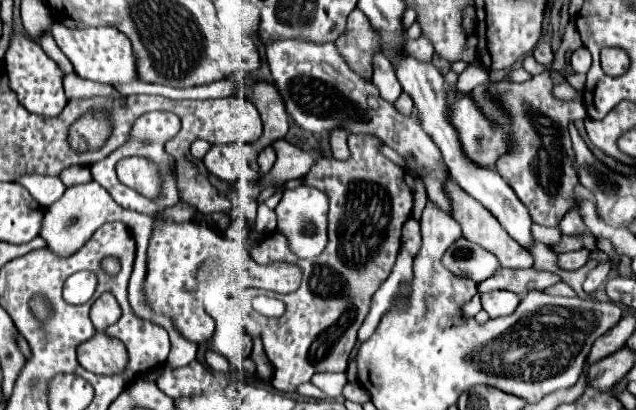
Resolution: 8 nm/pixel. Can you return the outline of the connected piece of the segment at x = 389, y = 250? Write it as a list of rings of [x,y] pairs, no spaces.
[[[348,136],[350,158],[336,160],[322,156],[312,164],[310,172],[304,176],[302,184],[322,190],[328,196],[328,244],[316,260],[300,260],[288,252],[288,242],[280,232],[272,232],[270,238],[262,238],[250,248],[250,256],[258,264],[268,264],[272,260],[294,262],[302,268],[302,286],[292,294],[276,294],[260,288],[250,288],[250,294],[270,294],[286,302],[286,314],[280,318],[262,318],[262,342],[270,364],[274,366],[272,386],[280,392],[294,392],[296,386],[310,382],[314,372],[344,372],[348,366],[348,358],[356,346],[356,334],[364,318],[368,316],[370,300],[380,284],[388,278],[392,270],[398,250],[400,250],[400,230],[412,212],[412,190],[404,182],[404,170],[390,162],[380,152],[380,140],[376,136]]]

